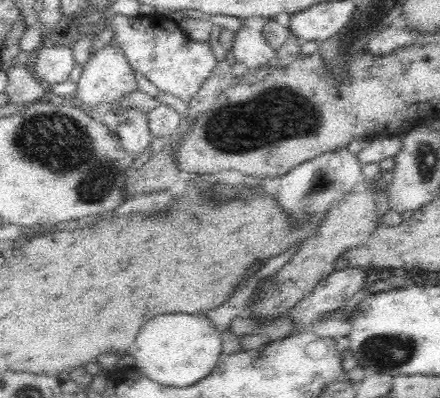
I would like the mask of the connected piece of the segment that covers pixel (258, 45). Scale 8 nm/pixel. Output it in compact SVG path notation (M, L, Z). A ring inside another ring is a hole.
M245 20L236 32L232 53L237 62L243 63L247 69L265 67L276 57L276 51L266 42L262 32L247 27Z

